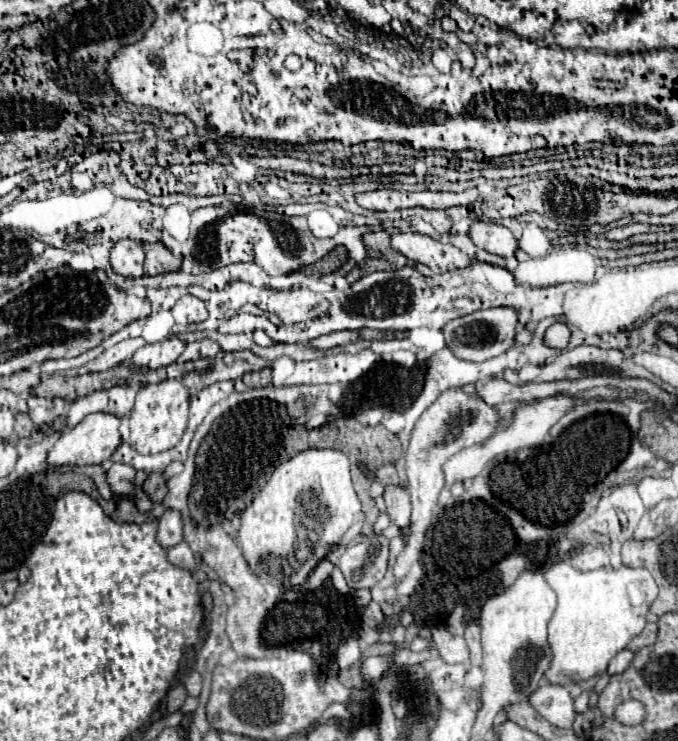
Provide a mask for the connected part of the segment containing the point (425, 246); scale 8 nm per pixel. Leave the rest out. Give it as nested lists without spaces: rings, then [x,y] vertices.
[[[399,232],[391,236],[391,246],[403,256],[407,256],[409,260],[429,266],[433,272],[449,272],[449,270],[467,268],[473,264],[473,258],[469,258],[453,244],[443,244],[423,234]]]

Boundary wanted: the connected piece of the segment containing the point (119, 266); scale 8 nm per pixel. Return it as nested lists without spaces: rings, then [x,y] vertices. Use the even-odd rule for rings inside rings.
[[[121,240],[111,250],[111,266],[113,272],[125,278],[141,278],[145,262],[143,246],[135,240]]]

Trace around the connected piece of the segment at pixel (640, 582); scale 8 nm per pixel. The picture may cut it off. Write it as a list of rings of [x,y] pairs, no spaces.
[[[561,560],[545,570],[545,578],[557,594],[557,610],[549,622],[553,660],[543,682],[559,686],[601,676],[609,660],[645,628],[645,614],[657,598],[657,584],[645,568],[621,566],[615,570],[607,566],[593,572],[579,572]]]

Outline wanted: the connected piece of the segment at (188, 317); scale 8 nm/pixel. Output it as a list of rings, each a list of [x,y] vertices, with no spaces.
[[[189,294],[179,298],[179,302],[173,306],[171,312],[173,312],[177,324],[193,324],[193,322],[197,324],[197,322],[203,322],[207,318],[205,304],[199,298],[189,296]]]

